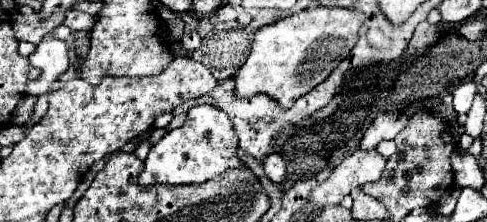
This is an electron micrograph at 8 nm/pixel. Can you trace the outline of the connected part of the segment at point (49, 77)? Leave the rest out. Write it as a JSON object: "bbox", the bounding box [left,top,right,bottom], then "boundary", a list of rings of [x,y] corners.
{"bbox":[26,36,68,98],"boundary":[[[46,36],[36,46],[36,50],[28,56],[28,60],[30,60],[30,66],[40,70],[40,76],[30,80],[30,84],[26,84],[26,94],[38,98],[52,88],[52,84],[60,78],[62,72],[66,72],[68,46],[62,40]]]}

